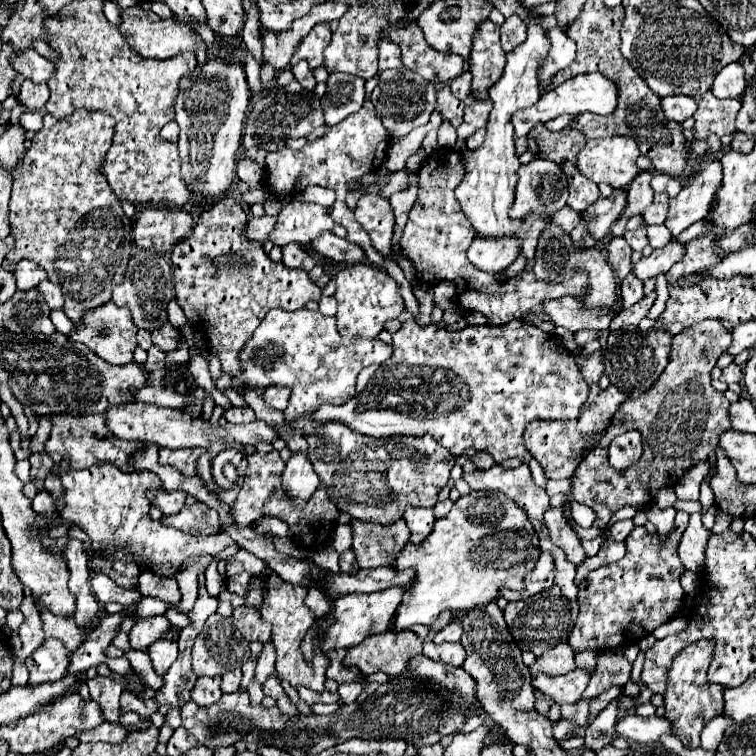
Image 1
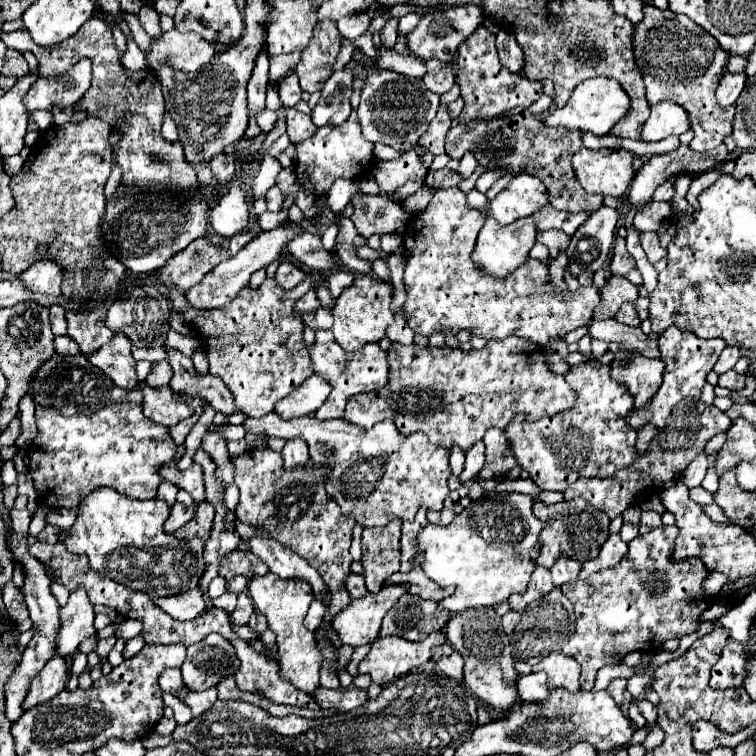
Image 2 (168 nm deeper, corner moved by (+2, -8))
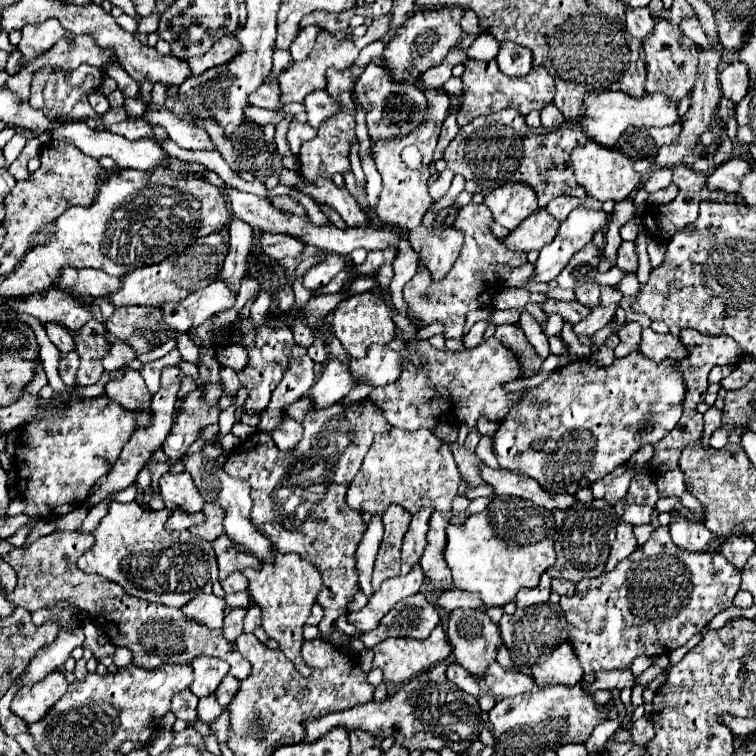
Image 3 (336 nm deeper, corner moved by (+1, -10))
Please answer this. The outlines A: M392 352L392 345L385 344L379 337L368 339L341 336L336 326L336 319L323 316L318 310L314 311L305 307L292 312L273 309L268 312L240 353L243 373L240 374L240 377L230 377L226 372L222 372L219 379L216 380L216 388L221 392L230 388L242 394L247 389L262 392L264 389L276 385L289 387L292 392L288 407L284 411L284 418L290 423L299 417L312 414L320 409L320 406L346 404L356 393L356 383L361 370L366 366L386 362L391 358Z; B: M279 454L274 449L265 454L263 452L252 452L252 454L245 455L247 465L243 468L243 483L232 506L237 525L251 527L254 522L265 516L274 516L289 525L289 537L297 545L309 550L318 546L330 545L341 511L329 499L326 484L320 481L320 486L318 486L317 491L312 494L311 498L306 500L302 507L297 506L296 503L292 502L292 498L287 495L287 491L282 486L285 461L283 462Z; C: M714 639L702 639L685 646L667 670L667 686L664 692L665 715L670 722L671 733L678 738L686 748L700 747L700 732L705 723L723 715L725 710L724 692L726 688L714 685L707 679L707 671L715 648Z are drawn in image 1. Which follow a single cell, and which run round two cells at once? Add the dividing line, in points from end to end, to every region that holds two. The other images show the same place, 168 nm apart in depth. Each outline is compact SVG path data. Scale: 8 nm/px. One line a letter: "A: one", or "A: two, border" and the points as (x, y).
A: one
B: one
C: one

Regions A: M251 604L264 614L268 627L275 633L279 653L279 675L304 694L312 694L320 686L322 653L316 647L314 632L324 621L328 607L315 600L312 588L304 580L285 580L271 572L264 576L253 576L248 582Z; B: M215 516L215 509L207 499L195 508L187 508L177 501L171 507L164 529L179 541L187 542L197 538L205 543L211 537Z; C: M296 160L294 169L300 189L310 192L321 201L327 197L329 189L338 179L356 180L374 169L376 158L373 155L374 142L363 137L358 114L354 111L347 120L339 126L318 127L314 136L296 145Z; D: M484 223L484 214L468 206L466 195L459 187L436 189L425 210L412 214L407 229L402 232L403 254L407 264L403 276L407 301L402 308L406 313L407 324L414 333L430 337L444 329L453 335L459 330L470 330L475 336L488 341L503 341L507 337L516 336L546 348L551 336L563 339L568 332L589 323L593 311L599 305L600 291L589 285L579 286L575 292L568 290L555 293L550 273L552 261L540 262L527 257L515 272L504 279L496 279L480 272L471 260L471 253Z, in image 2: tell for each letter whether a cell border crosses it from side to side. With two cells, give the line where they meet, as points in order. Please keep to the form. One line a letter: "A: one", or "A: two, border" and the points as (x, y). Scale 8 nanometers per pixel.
A: two, border (314, 599), (308, 605), (303, 618), (303, 623), (313, 632)
B: two, border (195, 508), (192, 518), (181, 525), (173, 534)
C: one
D: one

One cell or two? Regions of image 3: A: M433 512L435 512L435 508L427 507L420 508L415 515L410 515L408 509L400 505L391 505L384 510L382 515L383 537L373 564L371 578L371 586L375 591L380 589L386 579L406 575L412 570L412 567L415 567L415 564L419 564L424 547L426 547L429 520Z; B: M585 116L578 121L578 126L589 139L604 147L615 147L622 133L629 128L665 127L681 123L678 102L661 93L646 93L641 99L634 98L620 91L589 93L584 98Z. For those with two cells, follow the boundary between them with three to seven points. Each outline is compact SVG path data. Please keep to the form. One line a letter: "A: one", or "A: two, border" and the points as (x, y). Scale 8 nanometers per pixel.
A: two, border (412, 515), (400, 546), (400, 574)
B: one

